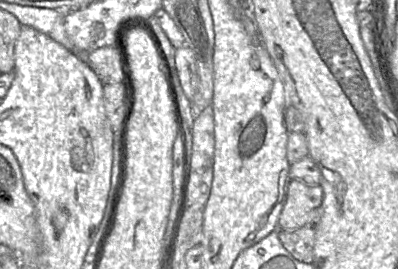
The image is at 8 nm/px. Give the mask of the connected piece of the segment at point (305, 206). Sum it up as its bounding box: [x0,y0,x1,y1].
[278,180,323,231]

